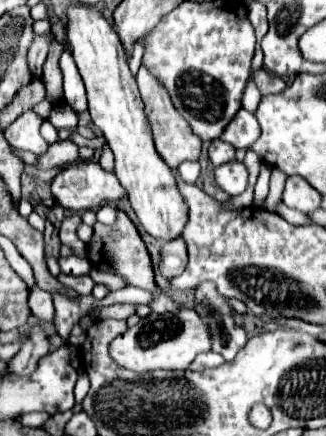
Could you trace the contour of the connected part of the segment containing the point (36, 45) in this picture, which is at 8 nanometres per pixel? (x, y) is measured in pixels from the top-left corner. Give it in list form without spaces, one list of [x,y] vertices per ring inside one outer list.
[[[37,34],[31,48],[29,48],[29,54],[31,54],[29,68],[33,70],[31,72],[33,78],[41,76],[41,68],[43,68],[43,62],[47,58],[47,50],[49,50],[49,40],[51,40],[51,34]]]

